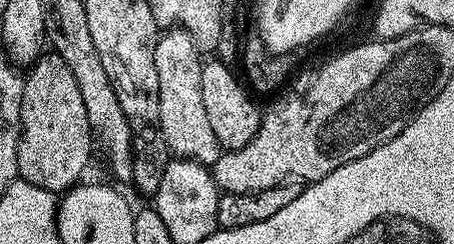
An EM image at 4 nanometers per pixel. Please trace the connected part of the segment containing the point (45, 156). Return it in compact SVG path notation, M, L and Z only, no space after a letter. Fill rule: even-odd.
M55 52L36 59L24 79L24 95L20 109L20 151L16 173L38 188L67 192L81 181L80 173L94 154L94 135L78 92L74 72Z

